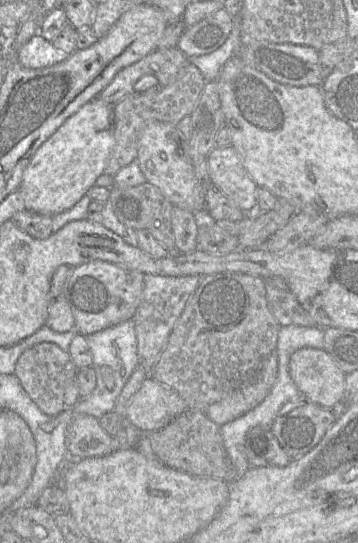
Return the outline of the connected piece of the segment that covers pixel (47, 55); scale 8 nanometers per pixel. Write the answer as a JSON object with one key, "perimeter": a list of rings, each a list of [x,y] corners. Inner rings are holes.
{"perimeter":[[[40,33],[35,34],[18,51],[18,60],[25,68],[42,69],[60,63],[69,54],[53,46]]]}

